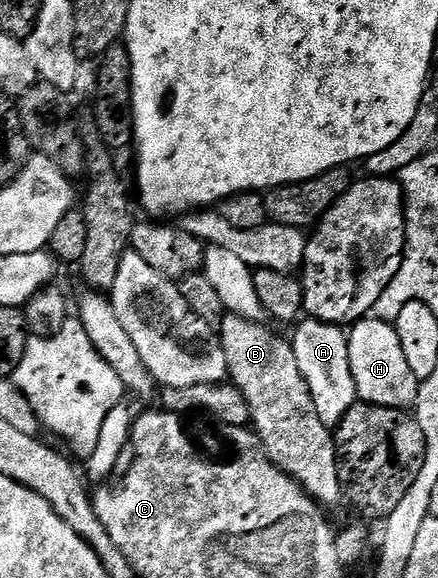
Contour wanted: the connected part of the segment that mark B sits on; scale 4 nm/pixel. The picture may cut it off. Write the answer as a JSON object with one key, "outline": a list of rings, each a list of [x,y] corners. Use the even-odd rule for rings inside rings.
{"outline":[[[231,315],[225,316],[224,320],[220,322],[218,326],[218,336],[220,338],[220,346],[226,351],[228,377],[230,378],[231,384],[235,385],[238,391],[242,391],[242,395],[246,399],[250,414],[250,425],[251,428],[256,428],[254,437],[255,440],[260,442],[264,453],[286,475],[293,477],[293,479],[306,490],[308,496],[311,497],[317,505],[321,507],[336,505],[339,501],[342,501],[342,490],[340,488],[340,476],[338,475],[338,463],[336,462],[336,438],[333,430],[326,423],[322,423],[322,419],[318,419],[318,407],[314,407],[314,399],[310,395],[310,387],[306,383],[306,379],[302,379],[302,371],[298,371],[298,355],[294,355],[294,347],[292,346],[291,340],[289,340],[287,336],[275,337],[266,326],[267,324],[259,321],[247,321],[241,317],[234,317]]]}

